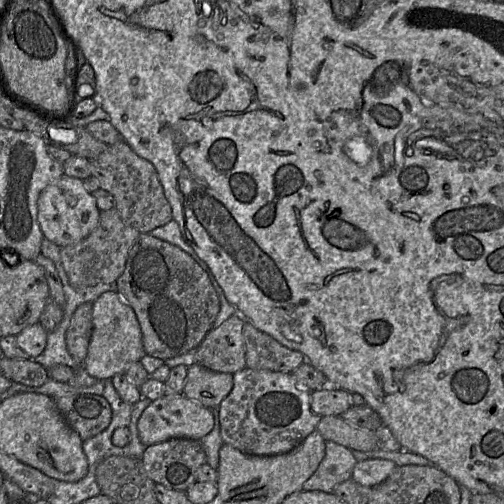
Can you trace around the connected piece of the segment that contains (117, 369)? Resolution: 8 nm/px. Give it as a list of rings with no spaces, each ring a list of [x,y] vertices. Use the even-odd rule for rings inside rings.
[[[107,291],[93,302],[93,330],[82,367],[99,381],[111,380],[116,374],[125,374],[128,367],[146,355],[142,333],[134,310],[116,291]]]

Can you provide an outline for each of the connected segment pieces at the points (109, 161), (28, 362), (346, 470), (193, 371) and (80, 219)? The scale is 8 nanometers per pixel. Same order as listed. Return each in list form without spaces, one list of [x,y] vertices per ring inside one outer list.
[[[119,140],[107,146],[105,151],[90,160],[90,163],[92,176],[97,179],[99,188],[114,197],[114,209],[126,225],[140,233],[149,233],[173,219],[171,206],[154,166],[138,156],[125,141]]]
[[[3,359],[3,374],[13,383],[31,387],[42,386],[50,377],[48,370],[35,359]]]
[[[325,441],[325,456],[316,471],[303,483],[302,490],[332,493],[338,484],[351,479],[357,462],[353,452],[347,447]]]
[[[200,364],[188,367],[183,395],[209,409],[218,409],[233,388],[233,375],[206,369]]]
[[[63,175],[40,193],[37,220],[43,236],[60,248],[74,245],[86,238],[98,225],[100,210],[93,195],[87,192],[83,180]]]

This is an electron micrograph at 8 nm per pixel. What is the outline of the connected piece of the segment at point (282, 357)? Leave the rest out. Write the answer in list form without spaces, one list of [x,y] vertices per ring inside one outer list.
[[[251,322],[243,326],[246,367],[292,374],[306,357],[279,343],[269,334],[257,329]]]

